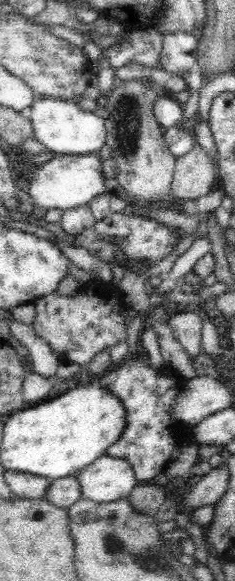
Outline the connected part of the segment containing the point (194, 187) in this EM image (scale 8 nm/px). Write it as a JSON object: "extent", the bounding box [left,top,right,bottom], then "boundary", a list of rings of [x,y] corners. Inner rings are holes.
{"extent":[171,143,213,200],"boundary":[[[198,143],[187,154],[176,158],[171,188],[177,200],[207,196],[213,181],[213,165]]]}

